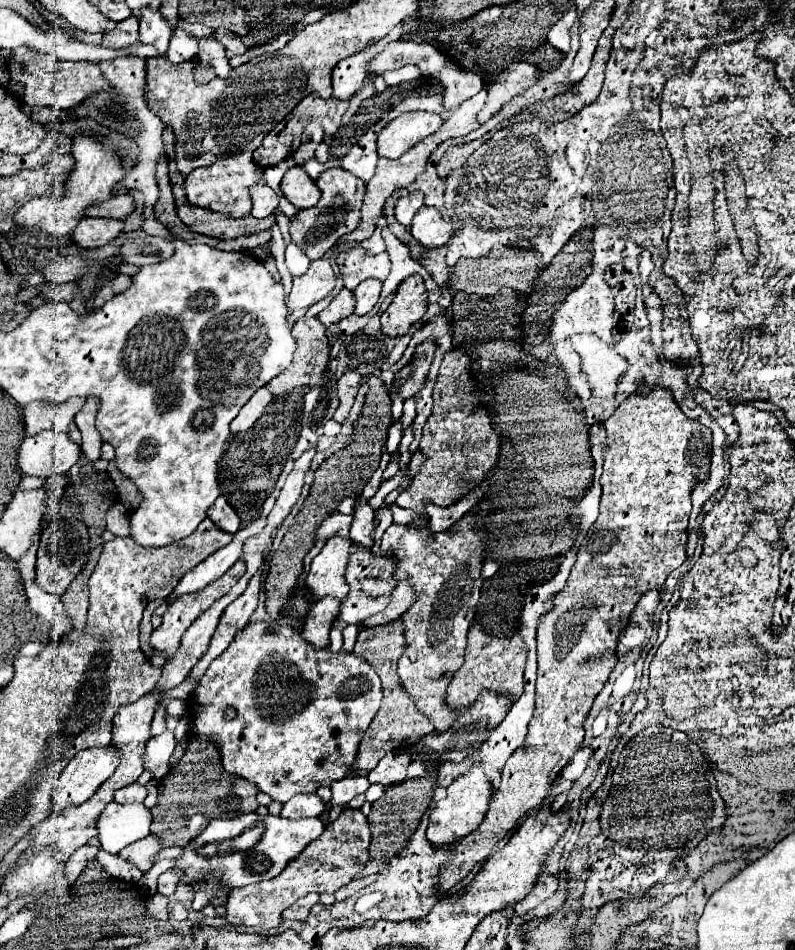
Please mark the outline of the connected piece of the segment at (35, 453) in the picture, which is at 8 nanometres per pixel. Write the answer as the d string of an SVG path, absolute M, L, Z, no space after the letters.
M43 431L27 437L17 453L17 465L23 475L49 477L55 473L67 473L79 461L81 449L65 435Z

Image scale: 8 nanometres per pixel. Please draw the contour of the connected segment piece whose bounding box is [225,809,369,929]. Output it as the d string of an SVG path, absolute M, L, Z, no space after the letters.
M345 809L337 821L329 823L325 827L325 831L321 833L319 839L311 841L303 853L291 861L287 865L287 869L283 869L283 873L279 873L277 877L269 879L269 881L259 881L253 885L247 885L243 889L233 889L227 895L227 915L225 919L231 925L247 925L247 927L261 927L261 929L271 929L277 927L281 921L281 911L287 909L287 905L293 905L299 897L315 891L315 893L335 893L339 887L347 885L355 875L359 875L363 871L363 867L369 861L369 825L367 825L367 817L359 811L359 809Z

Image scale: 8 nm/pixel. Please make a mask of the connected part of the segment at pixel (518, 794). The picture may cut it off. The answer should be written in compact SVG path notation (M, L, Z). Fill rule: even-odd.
M655 387L655 389L653 389L649 395L645 395L645 397L641 397L641 395L631 395L631 397L627 397L627 399L615 409L615 413L605 421L605 427L607 427L607 447L605 447L605 455L603 455L603 475L601 475L603 493L601 493L599 517L597 517L597 521L589 527L589 531L587 531L587 535L585 535L585 541L583 541L583 545L581 545L579 551L577 551L577 561L575 561L575 565L573 565L573 569L571 569L571 573L569 573L569 579L567 579L565 589L559 591L557 595L553 595L553 599L551 599L551 601L553 601L551 609L539 617L539 625L537 625L537 693L535 693L535 715L533 715L533 719L531 719L531 723L529 723L529 731L527 731L525 745L521 745L521 747L507 759L507 763L505 763L505 767L503 767L503 775L501 775L499 789L493 789L493 795L491 795L491 801L489 801L489 811L485 813L481 825L479 825L475 831L471 831L467 837L459 839L459 841L455 841L455 843L451 843L451 845L447 847L447 857L449 857L449 861L439 867L439 875L437 875L437 879L435 879L435 887L437 887L439 893L447 893L447 891L449 891L453 885L457 885L479 861L487 859L487 857L491 855L493 847L495 847L507 833L511 833L511 831L517 827L519 819L521 819L527 811L531 811L531 809L535 809L537 805L541 805L541 803L545 801L545 797L549 797L551 787L553 787L553 781L555 781L557 775L563 771L563 767L573 759L573 755L581 749L581 743L583 743L583 737L585 737L583 723L585 723L585 719L587 719L587 713L589 713L589 709L591 709L595 697L597 697L599 691L605 687L607 677L609 677L611 669L613 669L615 663L617 663L617 651L615 651L615 647L617 647L617 637L619 637L619 633L625 629L629 613L633 611L633 607L637 605L637 601L641 599L641 595L645 595L645 593L651 591L651 589L659 589L659 587L665 583L667 575L669 575L671 571L675 571L675 569L685 561L687 519L689 519L689 511L691 511L691 499L689 499L689 495L691 495L693 485L695 485L699 479L705 479L705 477L707 477L709 463L711 463L711 429L703 427L699 421L689 419L689 417L679 409L679 405L675 405L675 401L673 401L673 397L671 397L671 391L669 391L669 389L659 389L659 387Z

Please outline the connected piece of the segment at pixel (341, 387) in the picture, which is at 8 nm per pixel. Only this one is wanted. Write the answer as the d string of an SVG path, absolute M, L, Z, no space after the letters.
M343 373L337 381L335 381L335 389L337 389L337 397L339 397L339 407L337 411L333 413L333 421L337 423L343 423L351 405L353 405L353 399L357 395L357 389L361 385L363 377L357 375L357 373Z

